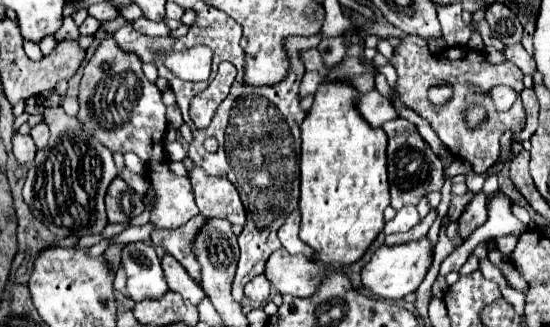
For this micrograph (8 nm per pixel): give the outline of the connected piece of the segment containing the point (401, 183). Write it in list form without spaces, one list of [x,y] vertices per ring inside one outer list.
[[[394,118],[380,126],[388,136],[388,180],[390,180],[390,194],[392,194],[392,208],[400,210],[410,204],[418,204],[424,194],[434,190],[442,190],[444,174],[442,174],[442,160],[432,152],[428,142],[418,134],[416,126],[404,118]]]

